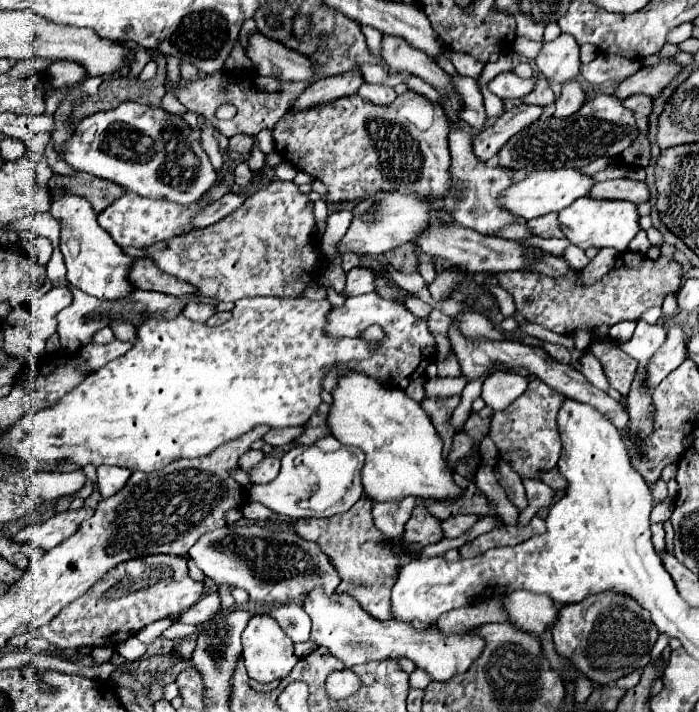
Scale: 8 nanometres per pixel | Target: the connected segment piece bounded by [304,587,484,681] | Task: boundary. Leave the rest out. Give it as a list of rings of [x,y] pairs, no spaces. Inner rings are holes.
[[[316,587],[304,599],[304,609],[312,619],[310,639],[316,645],[326,647],[336,659],[344,661],[350,669],[358,663],[368,661],[382,661],[382,659],[410,659],[418,669],[426,671],[432,681],[448,681],[456,673],[464,673],[470,665],[482,655],[484,639],[472,635],[470,631],[456,633],[456,635],[442,635],[438,627],[430,627],[424,631],[416,631],[410,623],[404,621],[378,621],[372,619],[360,603],[350,595],[324,595],[322,587]]]

